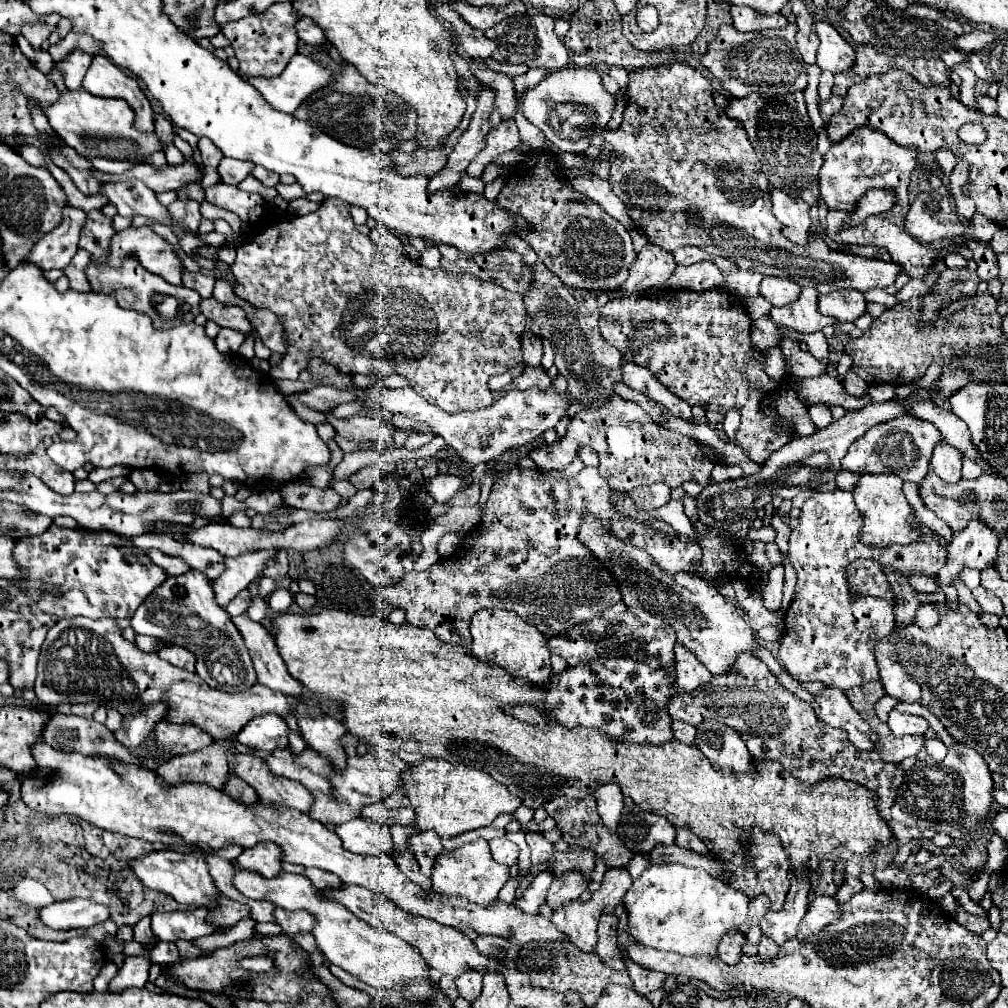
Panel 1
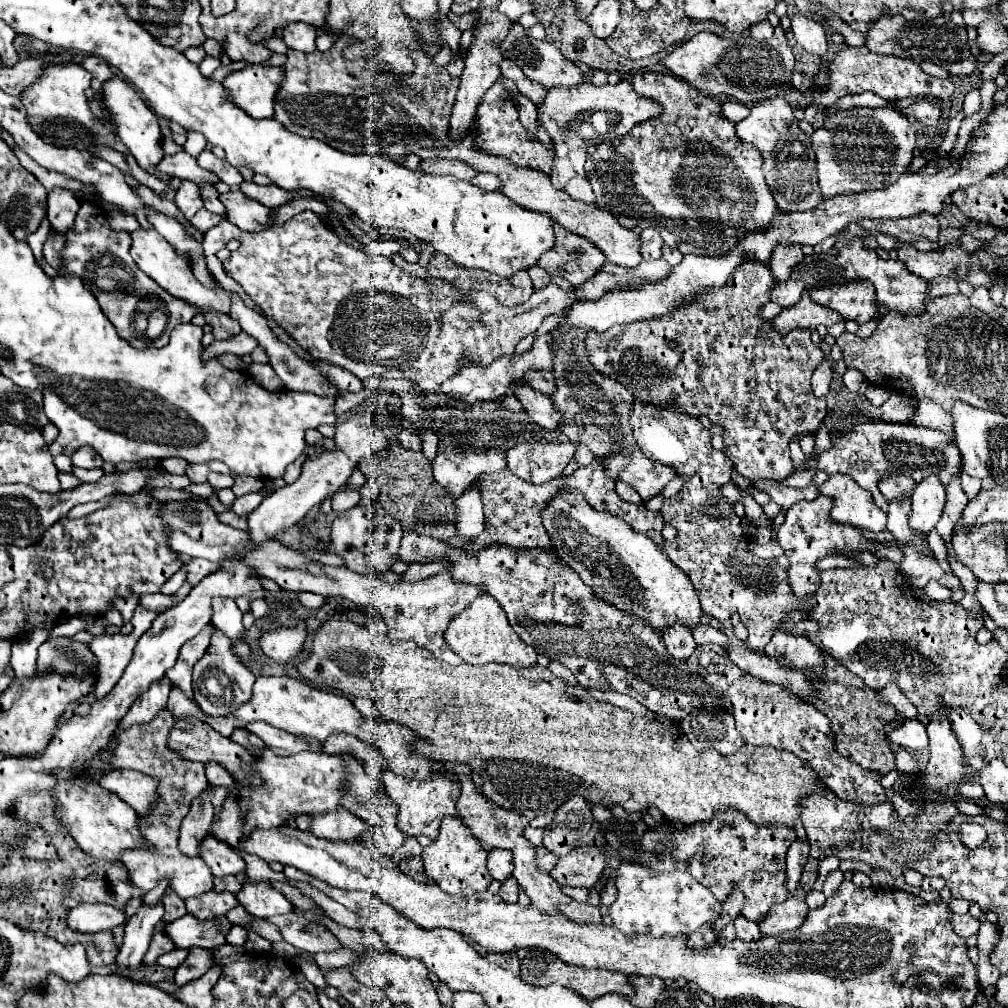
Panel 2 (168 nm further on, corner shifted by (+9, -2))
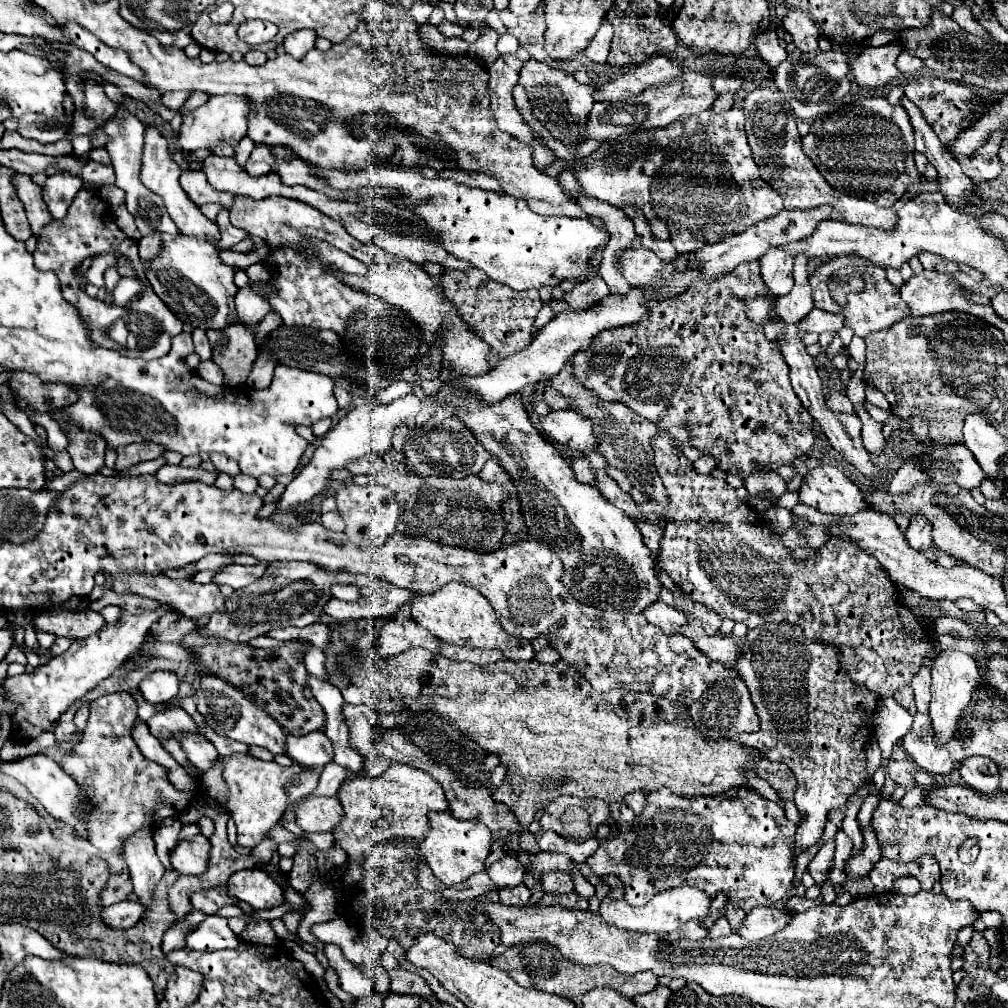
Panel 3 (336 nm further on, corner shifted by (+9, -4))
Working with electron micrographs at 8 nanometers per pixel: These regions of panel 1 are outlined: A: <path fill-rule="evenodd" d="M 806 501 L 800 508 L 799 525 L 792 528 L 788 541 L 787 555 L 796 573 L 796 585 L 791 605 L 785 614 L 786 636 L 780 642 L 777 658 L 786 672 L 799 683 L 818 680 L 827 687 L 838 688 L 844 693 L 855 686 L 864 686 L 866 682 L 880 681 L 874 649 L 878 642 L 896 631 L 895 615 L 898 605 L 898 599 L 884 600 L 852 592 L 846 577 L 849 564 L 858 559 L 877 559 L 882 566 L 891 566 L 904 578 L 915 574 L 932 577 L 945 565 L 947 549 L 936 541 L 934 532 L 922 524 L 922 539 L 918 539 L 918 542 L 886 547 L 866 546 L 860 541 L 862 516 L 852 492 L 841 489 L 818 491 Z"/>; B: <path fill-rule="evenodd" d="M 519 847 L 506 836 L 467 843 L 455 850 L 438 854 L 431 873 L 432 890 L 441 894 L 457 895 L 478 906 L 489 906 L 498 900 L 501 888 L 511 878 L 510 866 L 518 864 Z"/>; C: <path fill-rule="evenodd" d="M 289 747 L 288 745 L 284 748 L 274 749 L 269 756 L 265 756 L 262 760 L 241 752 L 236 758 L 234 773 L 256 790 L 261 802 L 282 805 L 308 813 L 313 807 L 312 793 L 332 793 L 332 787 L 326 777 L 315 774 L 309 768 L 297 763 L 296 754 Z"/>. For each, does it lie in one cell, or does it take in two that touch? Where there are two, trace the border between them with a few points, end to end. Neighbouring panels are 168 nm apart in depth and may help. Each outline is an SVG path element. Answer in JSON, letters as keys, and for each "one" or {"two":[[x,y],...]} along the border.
{"A":"one","B":{"two":[[488,842],[492,857],[496,861],[509,866]]},"C":{"two":[[261,761],[273,774],[299,781],[311,793]]}}

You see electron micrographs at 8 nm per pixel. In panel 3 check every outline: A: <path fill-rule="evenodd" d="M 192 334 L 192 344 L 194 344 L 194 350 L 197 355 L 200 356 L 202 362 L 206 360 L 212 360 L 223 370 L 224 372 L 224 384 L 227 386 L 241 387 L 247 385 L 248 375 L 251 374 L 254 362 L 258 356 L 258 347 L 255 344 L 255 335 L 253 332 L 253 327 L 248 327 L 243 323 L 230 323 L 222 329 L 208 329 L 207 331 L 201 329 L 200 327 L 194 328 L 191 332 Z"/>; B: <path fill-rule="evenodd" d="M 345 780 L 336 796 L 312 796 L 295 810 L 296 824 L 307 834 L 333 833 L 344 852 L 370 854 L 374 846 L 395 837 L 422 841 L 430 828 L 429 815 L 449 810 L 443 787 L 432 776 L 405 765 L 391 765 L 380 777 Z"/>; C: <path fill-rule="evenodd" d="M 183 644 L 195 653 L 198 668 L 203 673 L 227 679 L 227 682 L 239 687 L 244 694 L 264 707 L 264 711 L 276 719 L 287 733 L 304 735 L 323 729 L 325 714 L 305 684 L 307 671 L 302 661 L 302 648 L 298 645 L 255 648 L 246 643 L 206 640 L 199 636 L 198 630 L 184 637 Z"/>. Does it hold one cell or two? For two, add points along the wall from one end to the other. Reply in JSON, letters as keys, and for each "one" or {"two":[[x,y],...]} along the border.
{"A":{"two":[[207,331],[206,337],[211,345],[213,358]]},"B":{"two":[[337,794],[344,815],[342,820],[333,829],[333,833]]},"C":"one"}

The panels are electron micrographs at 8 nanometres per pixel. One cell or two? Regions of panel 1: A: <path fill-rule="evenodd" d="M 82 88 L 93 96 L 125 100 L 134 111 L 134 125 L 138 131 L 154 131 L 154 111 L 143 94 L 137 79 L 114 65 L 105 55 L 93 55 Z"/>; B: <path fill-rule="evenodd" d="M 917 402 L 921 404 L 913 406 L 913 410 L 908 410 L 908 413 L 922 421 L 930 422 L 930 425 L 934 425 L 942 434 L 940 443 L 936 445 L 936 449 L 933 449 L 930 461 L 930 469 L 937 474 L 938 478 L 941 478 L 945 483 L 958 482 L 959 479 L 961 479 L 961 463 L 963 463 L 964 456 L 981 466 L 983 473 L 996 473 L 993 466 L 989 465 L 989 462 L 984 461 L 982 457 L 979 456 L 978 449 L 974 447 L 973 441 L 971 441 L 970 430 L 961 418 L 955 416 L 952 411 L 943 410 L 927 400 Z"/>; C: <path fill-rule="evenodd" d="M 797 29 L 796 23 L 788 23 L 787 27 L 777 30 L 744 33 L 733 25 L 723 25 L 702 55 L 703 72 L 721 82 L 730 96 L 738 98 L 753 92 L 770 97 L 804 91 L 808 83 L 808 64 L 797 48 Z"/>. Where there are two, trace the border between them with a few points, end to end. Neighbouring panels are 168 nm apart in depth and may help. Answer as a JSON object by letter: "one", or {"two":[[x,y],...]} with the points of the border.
{"A":"one","B":{"two":[[941,439],[954,445],[964,455]]},"C":"one"}

